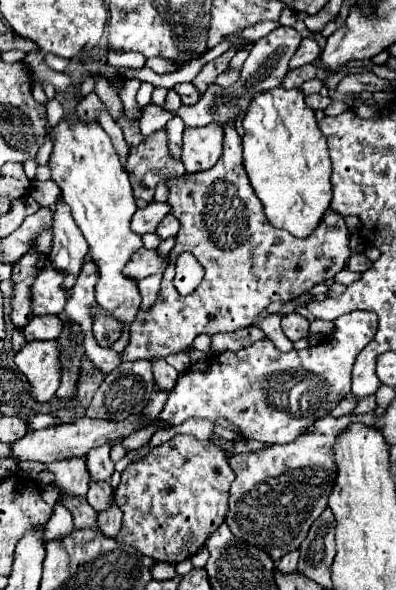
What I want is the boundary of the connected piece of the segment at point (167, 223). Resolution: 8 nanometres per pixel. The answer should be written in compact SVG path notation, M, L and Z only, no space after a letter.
M167 214L167 216L159 222L159 226L157 226L157 234L159 234L161 238L175 236L177 230L179 230L179 222L177 222L177 218L173 218L171 214Z

